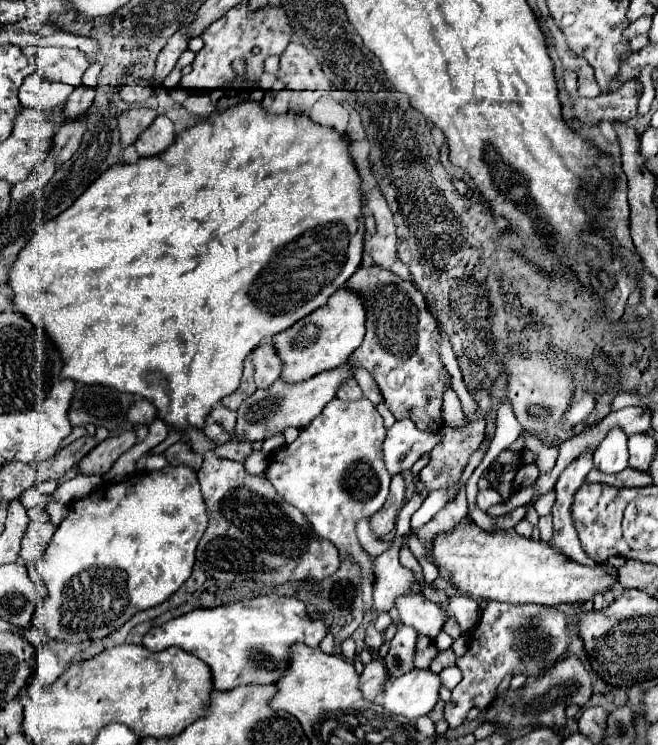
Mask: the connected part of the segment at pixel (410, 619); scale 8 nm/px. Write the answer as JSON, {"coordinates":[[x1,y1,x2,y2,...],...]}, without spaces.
{"coordinates":[[421,592,397,598,395,606,399,610,401,622,405,626,413,626,417,634,435,640,437,634,443,630,445,612,435,602,427,600]]}

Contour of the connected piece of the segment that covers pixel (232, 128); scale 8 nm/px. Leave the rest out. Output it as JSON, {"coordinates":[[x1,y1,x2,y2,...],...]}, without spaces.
{"coordinates":[[239,102,219,112,215,118,193,124,177,134,175,144,163,154,139,158,135,164,111,166,65,214,45,222,27,246,19,252,13,272,9,274,9,286,13,288,15,310,29,316,29,320,49,332,51,340,61,352,65,362,61,378,71,378,83,384,103,384,119,392,129,392,153,402,159,416,183,430,187,426,201,428,211,408,227,394,235,392,243,372,243,360,267,338,287,330,297,320,323,306,329,296,341,288,361,264,363,242,353,242,363,218,363,192,359,168,349,154,351,138,335,128,321,126,299,112,271,114,259,102]]}

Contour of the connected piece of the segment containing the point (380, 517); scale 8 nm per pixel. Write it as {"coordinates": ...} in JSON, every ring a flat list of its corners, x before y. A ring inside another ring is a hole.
{"coordinates":[[395,474,391,478,391,492,389,492,385,506,369,518,369,524,373,528,375,538,385,538,395,528,397,512,401,510,403,498,405,498,405,480,403,480,401,474]]}

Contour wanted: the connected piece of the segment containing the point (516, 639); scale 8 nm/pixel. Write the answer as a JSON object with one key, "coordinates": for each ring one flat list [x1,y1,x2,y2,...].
{"coordinates":[[489,602,481,612,477,628,471,632,469,650,465,656,457,658,457,668,463,672,463,680,451,690,451,702,445,704,445,720,449,722,449,728,461,726,471,708,487,710,495,698,497,686,507,674,537,678,551,670,567,648,569,622,565,612,541,604]]}

